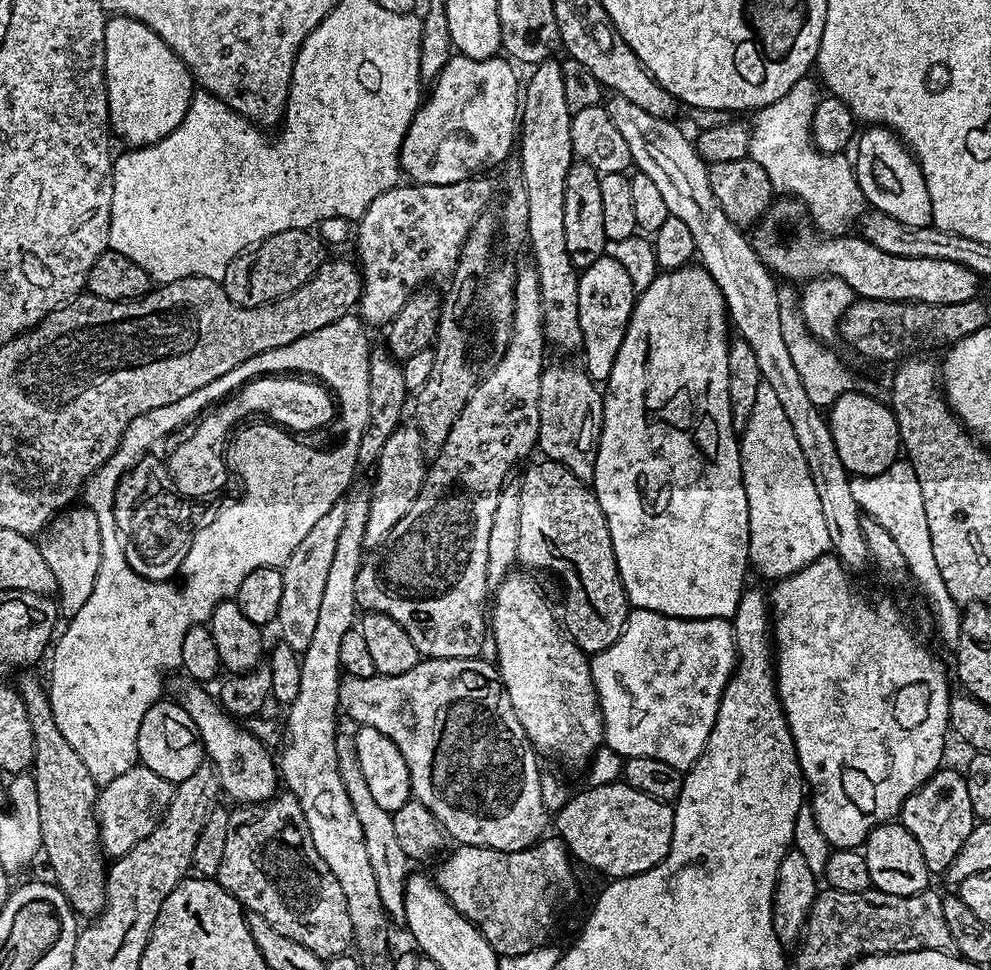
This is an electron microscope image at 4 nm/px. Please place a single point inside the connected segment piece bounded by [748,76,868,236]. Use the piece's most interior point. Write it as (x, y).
(781, 143)

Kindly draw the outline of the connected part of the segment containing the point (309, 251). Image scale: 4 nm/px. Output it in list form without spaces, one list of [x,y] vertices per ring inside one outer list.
[[[302,228],[282,230],[228,263],[222,281],[226,294],[230,302],[243,308],[257,308],[281,300],[303,286],[326,263],[324,250],[326,248],[319,235],[311,231]]]

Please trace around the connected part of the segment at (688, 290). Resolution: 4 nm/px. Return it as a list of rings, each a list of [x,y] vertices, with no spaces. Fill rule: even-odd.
[[[685,266],[683,268],[673,268],[671,270],[661,271],[655,278],[654,282],[650,282],[650,286],[644,288],[636,297],[636,305],[632,308],[632,320],[628,324],[626,330],[626,338],[622,342],[621,349],[618,350],[618,358],[614,358],[614,370],[610,370],[610,378],[606,381],[606,391],[604,392],[604,425],[602,426],[602,434],[600,435],[600,445],[598,446],[598,458],[596,459],[596,473],[590,481],[591,487],[594,489],[598,502],[602,506],[602,514],[608,523],[610,530],[610,538],[614,546],[614,558],[618,566],[618,574],[620,581],[624,587],[624,592],[628,595],[628,602],[632,608],[641,608],[642,610],[654,610],[661,612],[667,616],[676,616],[680,620],[697,620],[698,618],[722,618],[728,620],[735,616],[738,610],[738,602],[746,591],[744,579],[750,573],[750,565],[748,562],[748,547],[750,546],[750,518],[748,517],[748,495],[744,489],[744,475],[742,474],[742,466],[740,465],[740,442],[738,433],[732,427],[732,411],[730,410],[730,362],[728,361],[728,345],[730,343],[730,335],[728,336],[728,328],[730,332],[730,321],[728,318],[728,307],[724,304],[724,295],[722,290],[718,290],[718,286],[714,282],[714,278],[708,273],[703,266]]]

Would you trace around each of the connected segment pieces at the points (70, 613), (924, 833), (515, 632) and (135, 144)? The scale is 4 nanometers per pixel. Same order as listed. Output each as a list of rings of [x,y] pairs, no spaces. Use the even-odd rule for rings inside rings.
[[[85,504],[70,506],[53,516],[51,523],[37,535],[36,541],[42,558],[54,573],[59,613],[69,620],[82,610],[83,603],[93,593],[101,561],[101,530],[97,515]]]
[[[949,766],[941,767],[924,785],[900,807],[899,823],[903,824],[914,838],[918,838],[918,846],[922,846],[922,858],[926,858],[929,873],[947,873],[950,862],[958,858],[958,850],[962,850],[962,842],[966,842],[974,827],[974,817],[970,806],[970,790],[966,790],[966,782],[961,773],[956,773]]]
[[[513,570],[502,583],[495,585],[494,599],[490,604],[490,640],[496,643],[494,663],[514,706],[514,714],[518,714],[518,722],[522,722],[522,730],[533,748],[541,753],[549,752],[568,768],[583,769],[604,744],[604,719],[594,686],[590,656],[573,642],[557,613],[556,616],[552,613],[551,606],[527,575],[531,576],[527,571]]]
[[[113,15],[104,25],[104,85],[108,91],[108,123],[111,131],[125,140],[133,149],[156,144],[170,134],[186,118],[186,110],[194,98],[191,72],[162,38],[142,22],[128,16]]]

